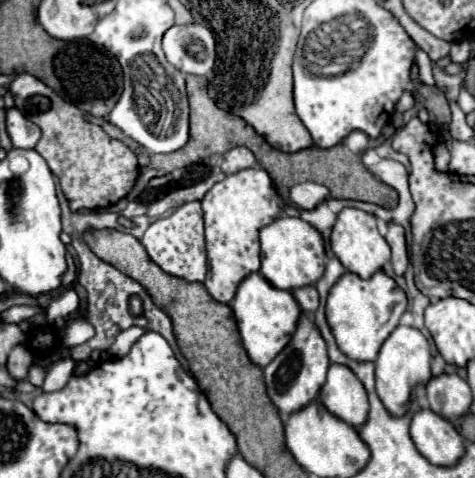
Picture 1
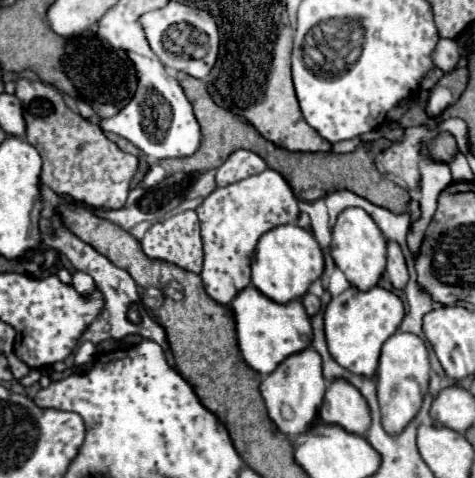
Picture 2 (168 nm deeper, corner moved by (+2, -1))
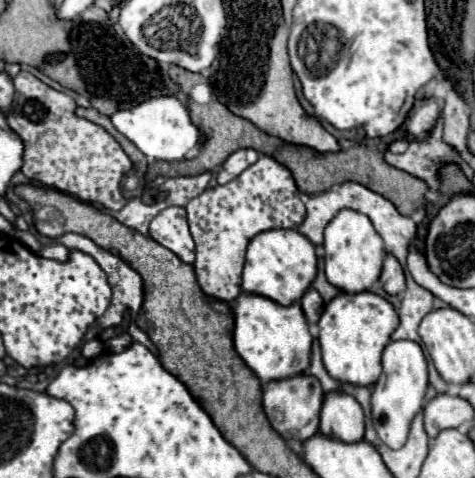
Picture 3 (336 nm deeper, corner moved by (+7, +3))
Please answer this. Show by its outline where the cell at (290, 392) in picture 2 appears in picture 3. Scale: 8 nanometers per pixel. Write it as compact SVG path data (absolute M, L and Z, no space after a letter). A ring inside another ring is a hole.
M299 373L289 379L279 379L279 381L269 381L263 385L263 409L265 415L269 417L271 425L281 433L283 439L301 443L309 439L313 433L319 431L319 409L323 403L323 389L311 373ZM273 411L281 411L283 419L275 419Z

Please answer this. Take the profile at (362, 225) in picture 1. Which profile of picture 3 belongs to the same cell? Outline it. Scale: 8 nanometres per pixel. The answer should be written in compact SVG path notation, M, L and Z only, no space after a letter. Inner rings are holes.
M341 209L333 221L325 227L325 275L329 283L339 287L345 293L367 291L381 273L385 259L385 247L379 233L373 229L373 223L363 213L353 209Z

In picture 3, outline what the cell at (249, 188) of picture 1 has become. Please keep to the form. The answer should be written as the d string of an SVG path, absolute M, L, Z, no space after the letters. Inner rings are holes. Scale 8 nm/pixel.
M261 155L257 163L227 185L205 189L185 209L197 245L197 259L193 265L197 281L209 297L227 303L241 293L241 271L249 241L267 229L295 229L305 219L305 205L299 199L289 169L267 155Z

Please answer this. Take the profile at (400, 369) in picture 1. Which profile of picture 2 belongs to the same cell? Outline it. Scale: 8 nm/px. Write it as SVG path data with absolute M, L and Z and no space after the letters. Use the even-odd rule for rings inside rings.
M396 331L386 343L384 343L384 355L380 355L380 365L376 373L376 385L378 385L378 403L382 413L382 427L390 435L402 433L402 429L416 417L416 413L422 407L424 395L428 393L428 349L424 341L412 333Z

